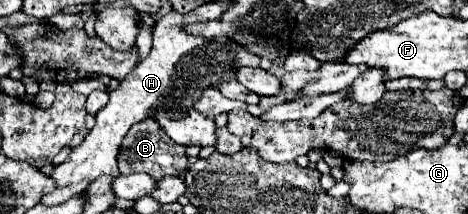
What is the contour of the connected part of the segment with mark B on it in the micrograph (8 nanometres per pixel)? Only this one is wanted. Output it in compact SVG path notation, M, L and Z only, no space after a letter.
M142 121L130 129L130 133L122 141L122 153L118 153L118 169L122 175L130 173L148 173L154 179L162 179L166 175L182 175L188 169L186 145L176 145L158 121Z

